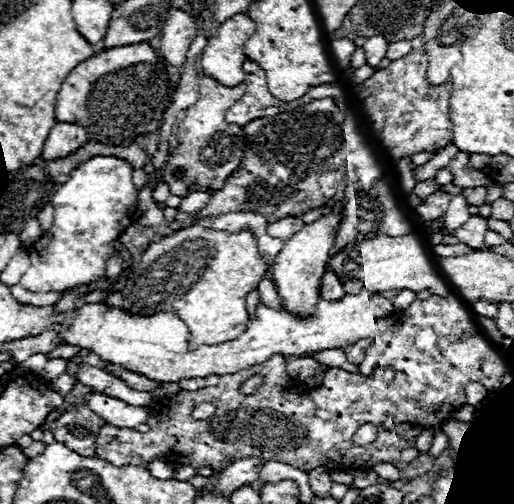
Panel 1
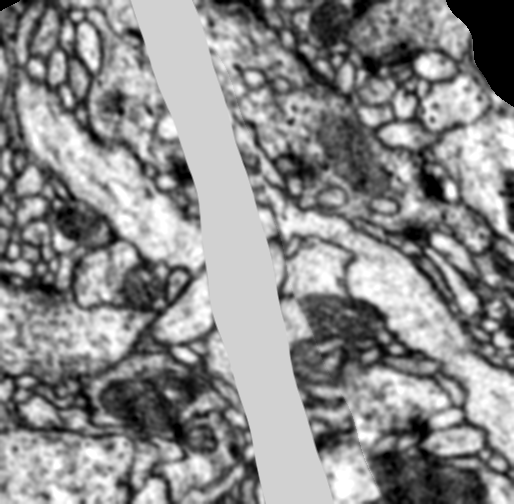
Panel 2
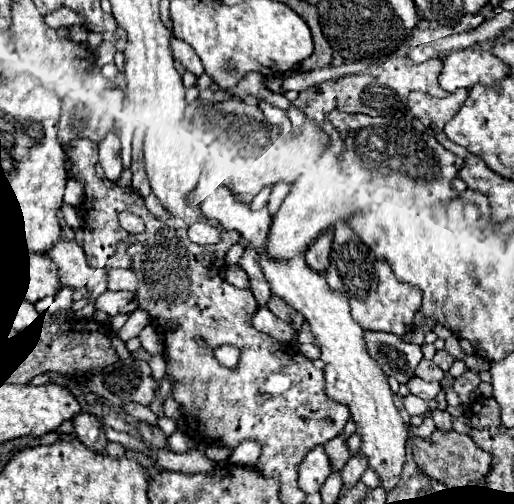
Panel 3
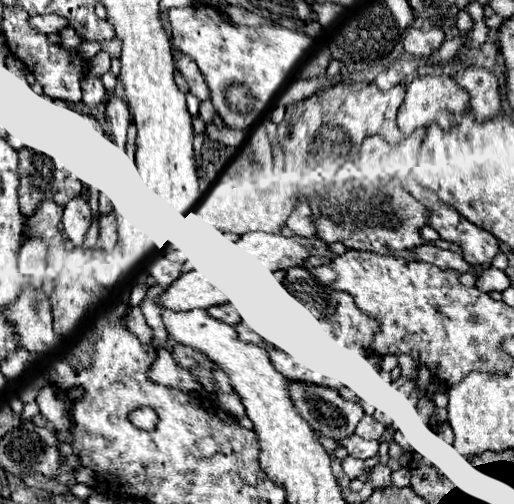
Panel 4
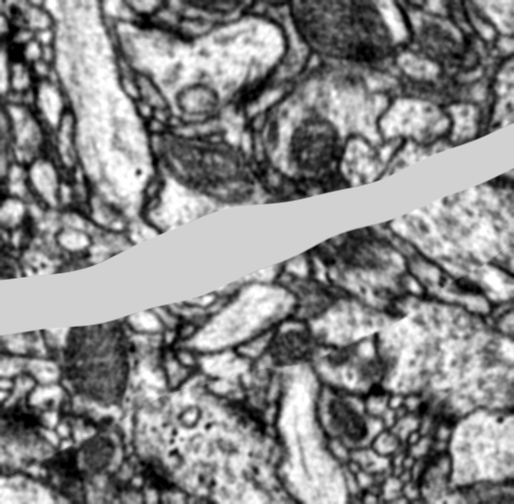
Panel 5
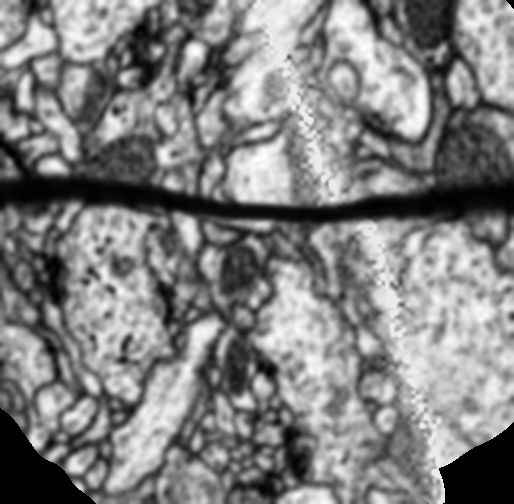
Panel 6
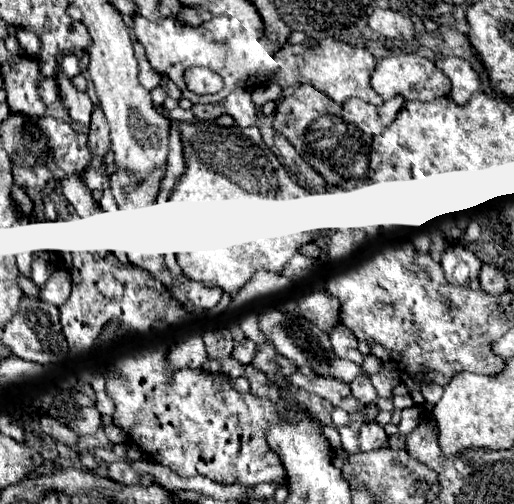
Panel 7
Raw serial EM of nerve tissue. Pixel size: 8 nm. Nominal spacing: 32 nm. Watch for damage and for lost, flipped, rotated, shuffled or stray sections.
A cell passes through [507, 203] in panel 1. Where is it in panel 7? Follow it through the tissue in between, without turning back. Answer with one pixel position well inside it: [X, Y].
[373, 436]

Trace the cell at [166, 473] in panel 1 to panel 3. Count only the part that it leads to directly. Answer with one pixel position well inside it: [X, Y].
[74, 191]

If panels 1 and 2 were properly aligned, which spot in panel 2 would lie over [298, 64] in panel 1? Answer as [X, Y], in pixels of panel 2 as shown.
[94, 462]

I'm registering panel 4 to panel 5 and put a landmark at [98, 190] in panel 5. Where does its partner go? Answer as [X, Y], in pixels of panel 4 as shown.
[124, 231]

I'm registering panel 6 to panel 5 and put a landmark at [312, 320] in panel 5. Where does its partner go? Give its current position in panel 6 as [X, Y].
[272, 255]

